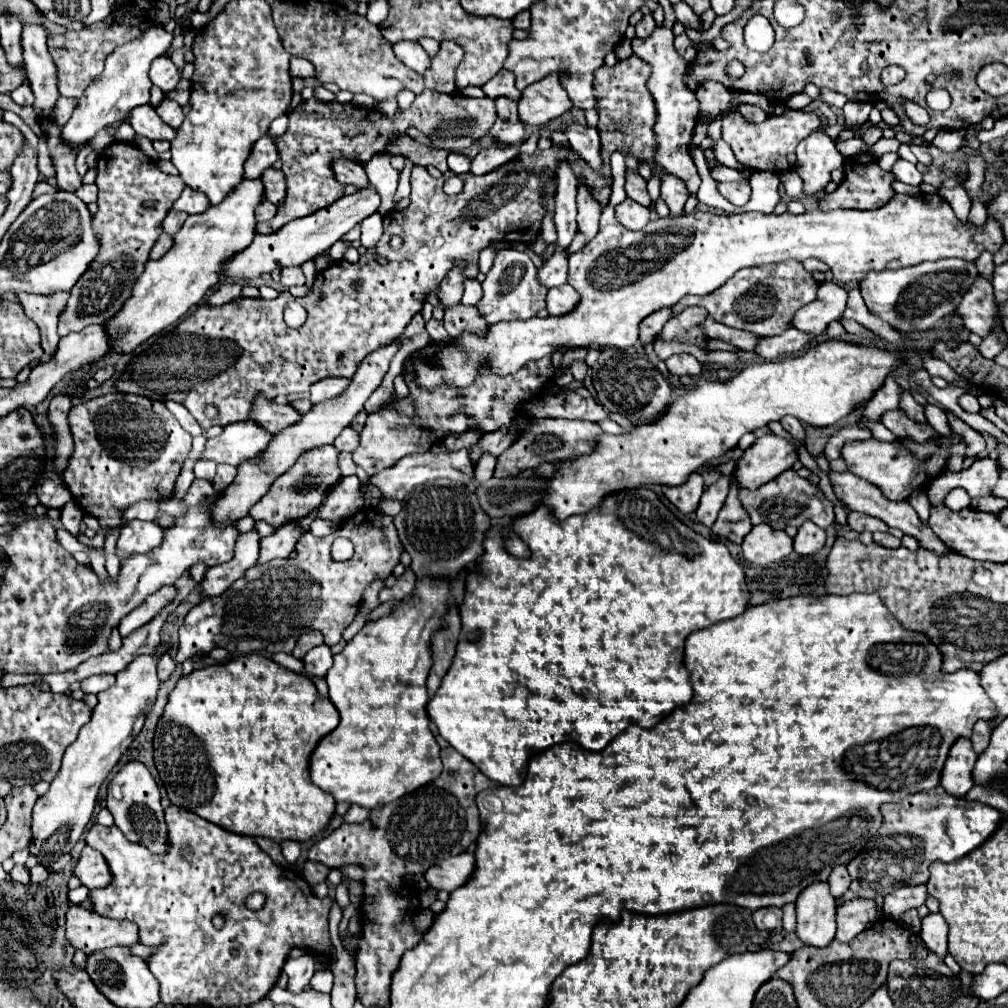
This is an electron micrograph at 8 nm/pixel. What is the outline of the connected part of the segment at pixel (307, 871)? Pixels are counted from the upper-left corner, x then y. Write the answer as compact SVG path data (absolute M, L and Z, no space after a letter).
M309 861L304 863L302 877L309 885L315 885L324 882L330 872L330 869L321 863Z

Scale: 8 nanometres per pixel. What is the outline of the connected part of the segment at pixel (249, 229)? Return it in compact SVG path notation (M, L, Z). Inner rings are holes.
M259 177L243 179L219 205L209 207L205 213L187 217L175 235L173 247L159 261L147 261L131 299L123 305L123 311L109 321L113 351L131 353L151 335L157 335L161 329L179 321L205 297L207 289L219 283L221 263L245 249L255 237L255 209L265 199L263 191L265 187Z

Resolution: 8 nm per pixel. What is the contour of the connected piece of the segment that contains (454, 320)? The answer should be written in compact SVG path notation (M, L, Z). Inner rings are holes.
M455 305L455 307L445 307L445 319L443 325L451 337L459 335L461 331L485 331L487 321L483 315L473 305Z

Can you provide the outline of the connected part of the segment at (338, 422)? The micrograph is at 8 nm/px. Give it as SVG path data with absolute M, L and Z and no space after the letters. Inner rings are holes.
M397 337L387 345L381 345L379 349L375 349L371 355L367 355L367 359L363 359L363 363L359 365L359 371L351 377L351 385L349 389L333 401L323 401L319 405L313 405L309 413L305 413L301 417L301 421L293 423L291 427L279 431L269 447L267 447L267 455L263 455L263 459L259 463L241 463L239 465L239 473L235 477L235 481L227 487L227 495L223 497L223 503L219 507L215 507L215 519L227 521L227 519L241 519L249 513L249 507L253 507L271 487L271 483L283 475L287 469L293 467L293 463L299 459L299 455L303 455L309 449L333 443L333 439L343 431L343 427L347 427L353 417L363 409L363 403L369 399L369 395L379 387L379 383L383 381L385 373L389 371L389 363L395 357L395 353L401 349L403 339Z

